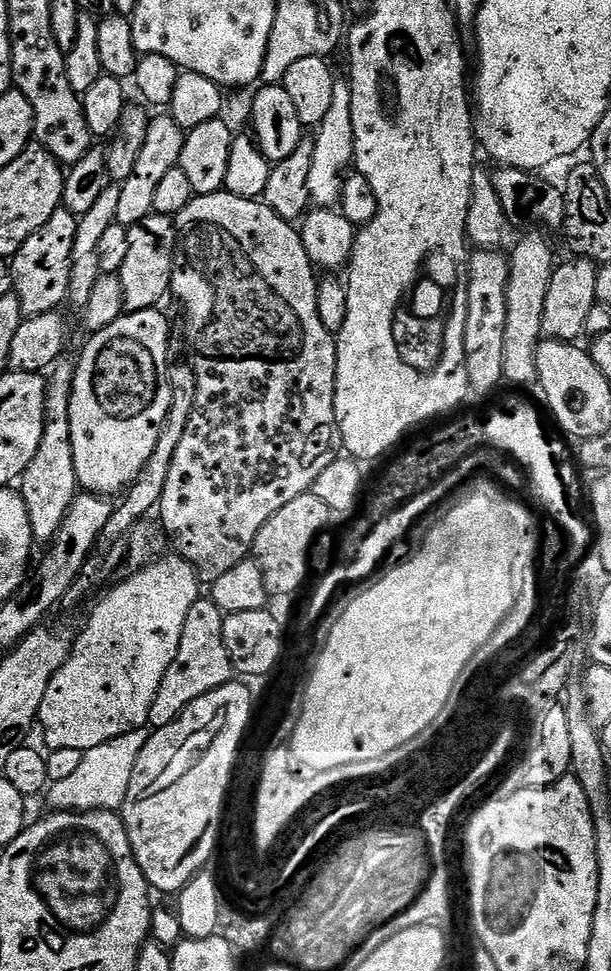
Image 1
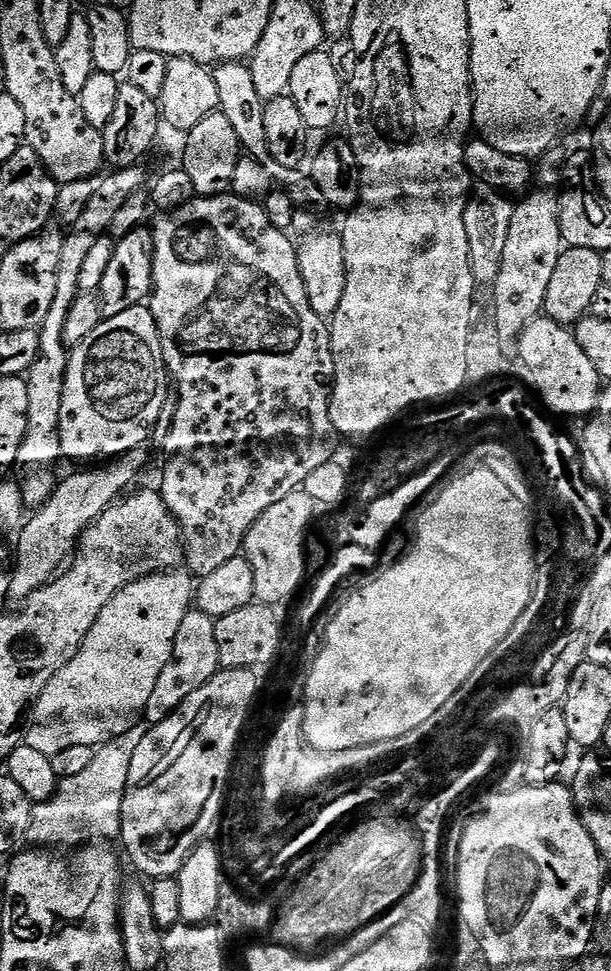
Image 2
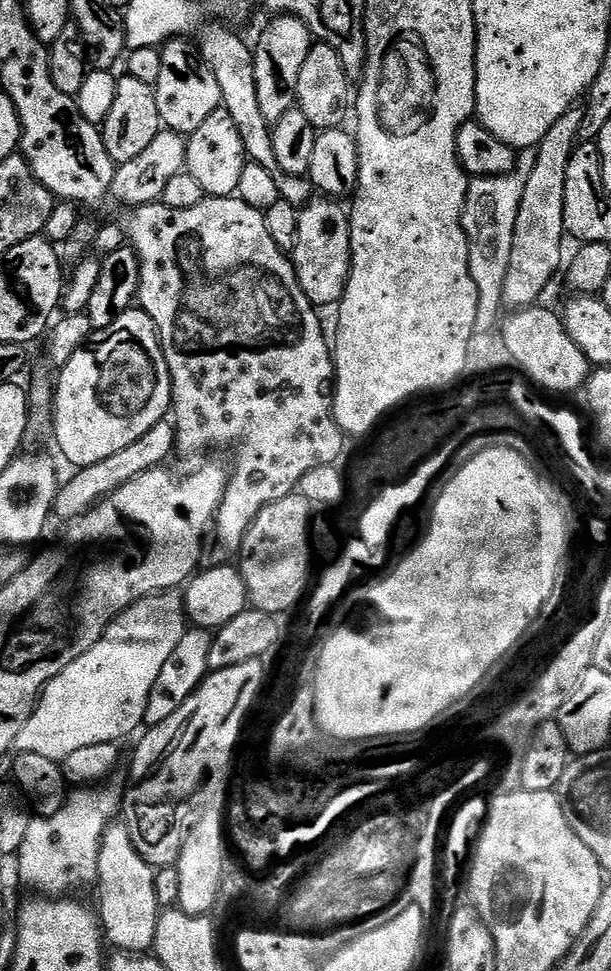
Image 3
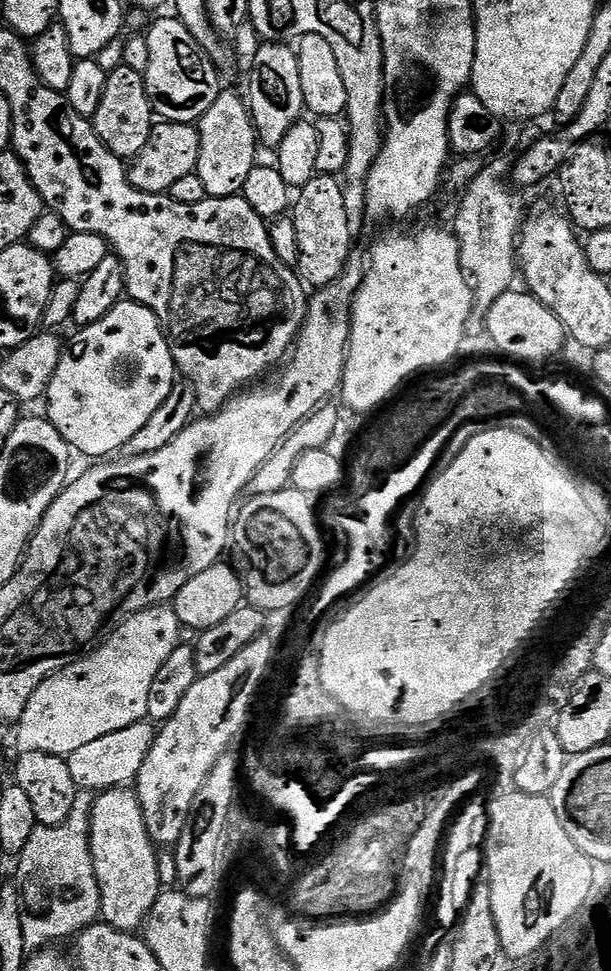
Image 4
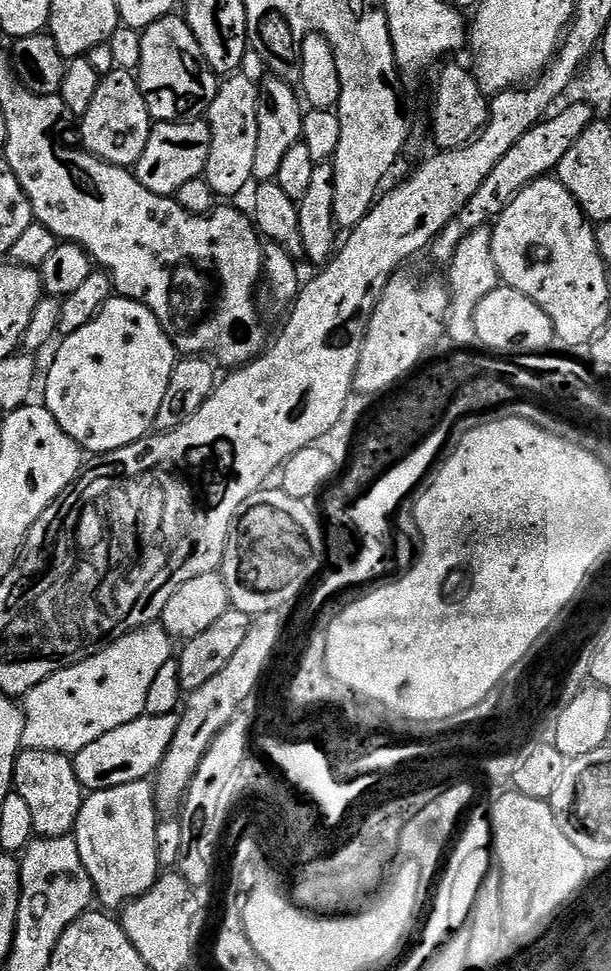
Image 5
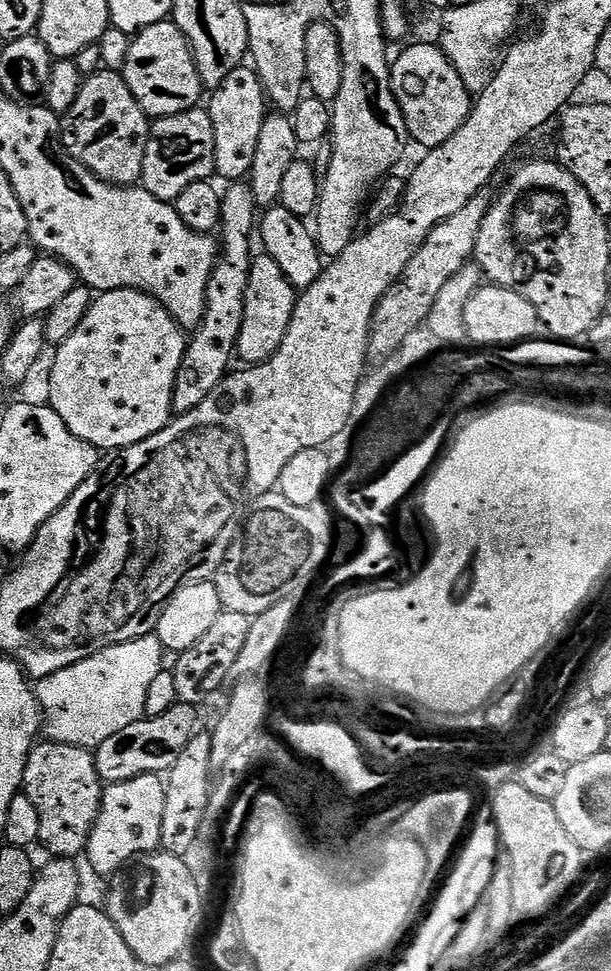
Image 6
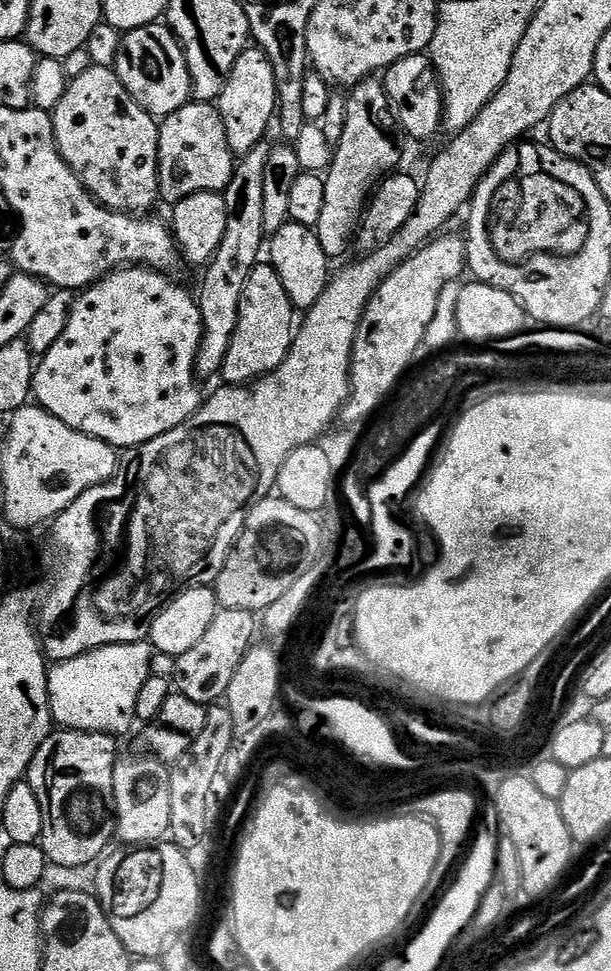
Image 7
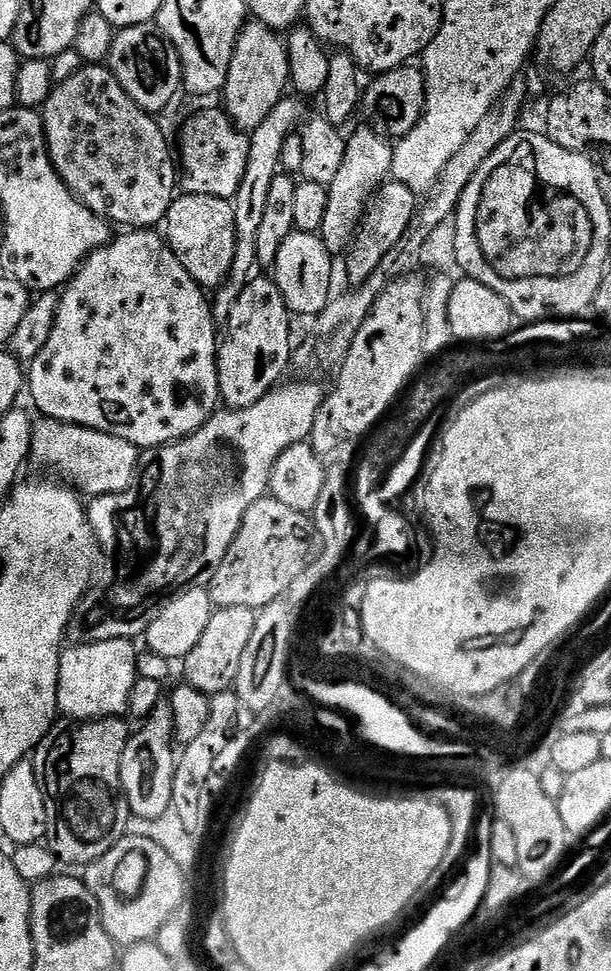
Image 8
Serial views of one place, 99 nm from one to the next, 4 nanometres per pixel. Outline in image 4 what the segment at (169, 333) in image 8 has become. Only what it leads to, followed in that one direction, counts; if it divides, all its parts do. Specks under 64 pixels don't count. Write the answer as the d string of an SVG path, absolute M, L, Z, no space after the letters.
M121 299L120 303L114 306L114 310L110 310L110 314L106 314L106 318L102 318L93 324L83 325L77 332L80 333L73 338L72 345L69 348L67 345L66 351L61 355L58 370L54 370L54 378L50 382L46 393L46 405L48 404L46 418L55 426L58 434L62 434L62 438L68 443L69 449L76 451L77 448L84 456L96 456L92 458L108 458L123 450L126 442L130 442L130 438L134 438L134 434L138 434L138 430L142 430L142 426L146 426L146 422L150 422L154 410L158 410L158 406L162 406L162 402L166 402L166 398L172 392L172 387L178 383L176 363L170 354L170 346L166 342L164 332L160 329L158 318L149 308L136 303L134 300Z

